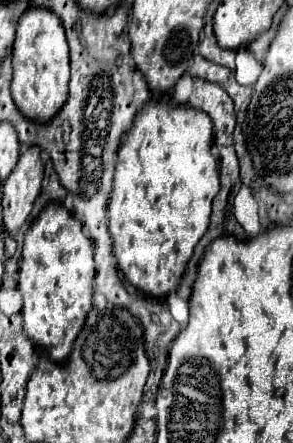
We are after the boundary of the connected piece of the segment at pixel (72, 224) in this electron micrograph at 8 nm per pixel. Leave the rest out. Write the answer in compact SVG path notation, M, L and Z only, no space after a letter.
M49 201L25 235L23 255L19 261L17 289L23 297L21 317L23 317L23 329L27 337L33 343L49 347L47 351L55 361L65 361L65 357L69 355L69 349L73 347L75 337L81 331L81 325L85 323L89 309L93 307L93 289L91 289L93 275L95 275L95 263L93 263L91 239L83 233L81 223L59 201Z

